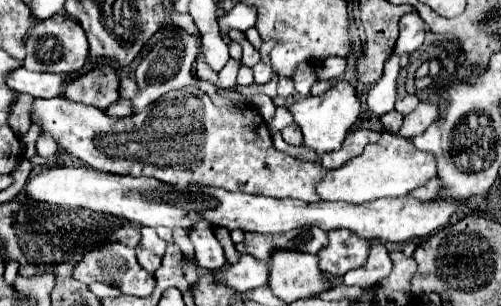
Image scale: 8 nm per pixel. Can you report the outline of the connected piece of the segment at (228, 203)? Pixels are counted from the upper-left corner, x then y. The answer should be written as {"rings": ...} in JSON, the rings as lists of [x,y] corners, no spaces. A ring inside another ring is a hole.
{"rings":[[[52,166],[38,170],[24,186],[24,198],[46,202],[64,208],[88,208],[92,212],[104,212],[118,218],[126,218],[138,226],[166,226],[190,228],[200,218],[206,218],[212,226],[226,226],[228,230],[242,228],[246,232],[282,234],[302,226],[316,226],[324,232],[336,228],[348,228],[362,238],[378,238],[380,242],[406,242],[410,238],[426,238],[440,226],[446,226],[450,216],[464,202],[418,202],[412,196],[380,198],[364,204],[348,202],[298,202],[276,200],[266,196],[252,196],[242,192],[226,192],[210,186],[172,186],[150,176],[120,176],[98,172],[88,166]]]}

